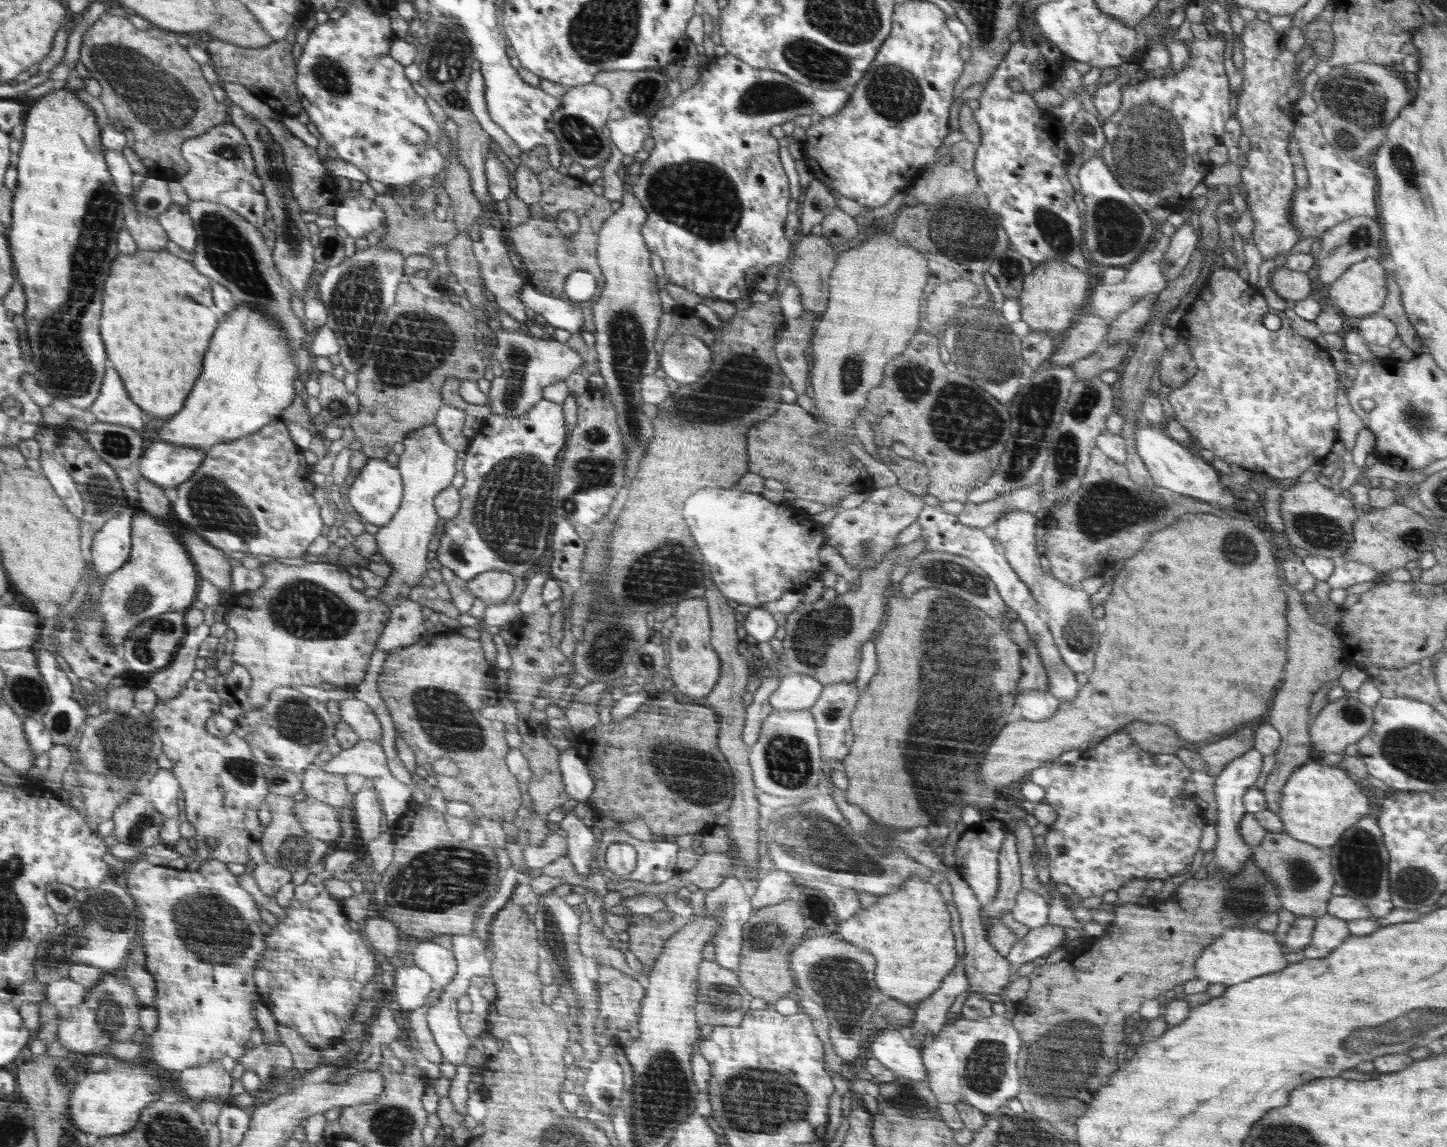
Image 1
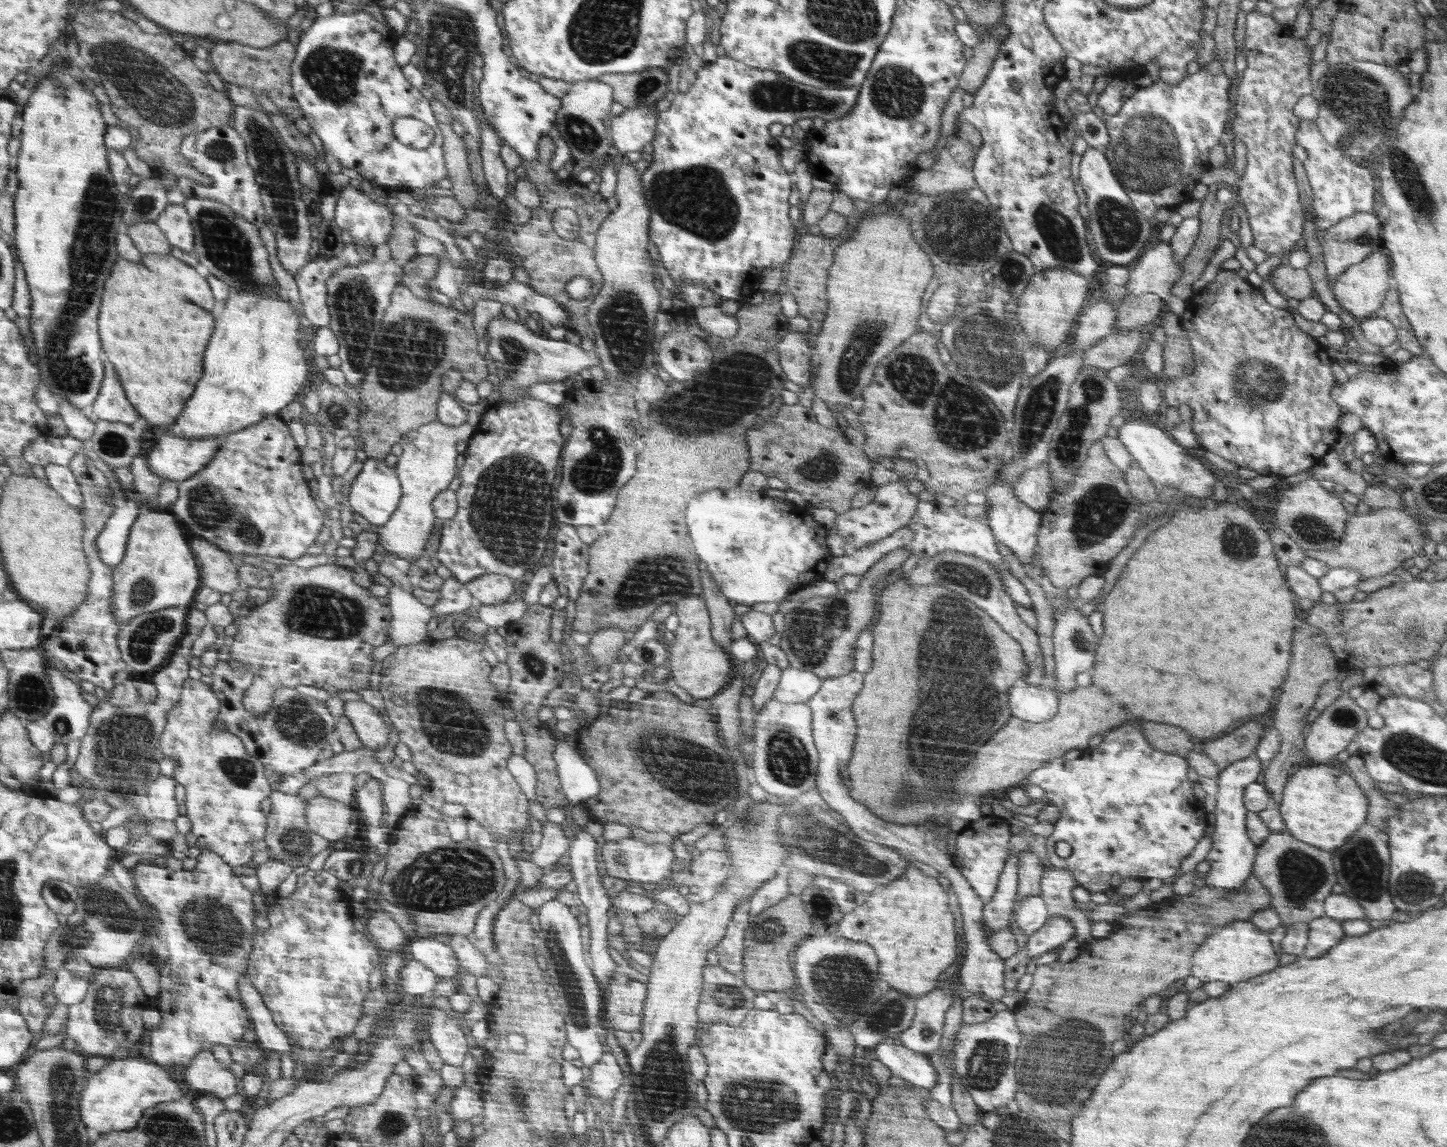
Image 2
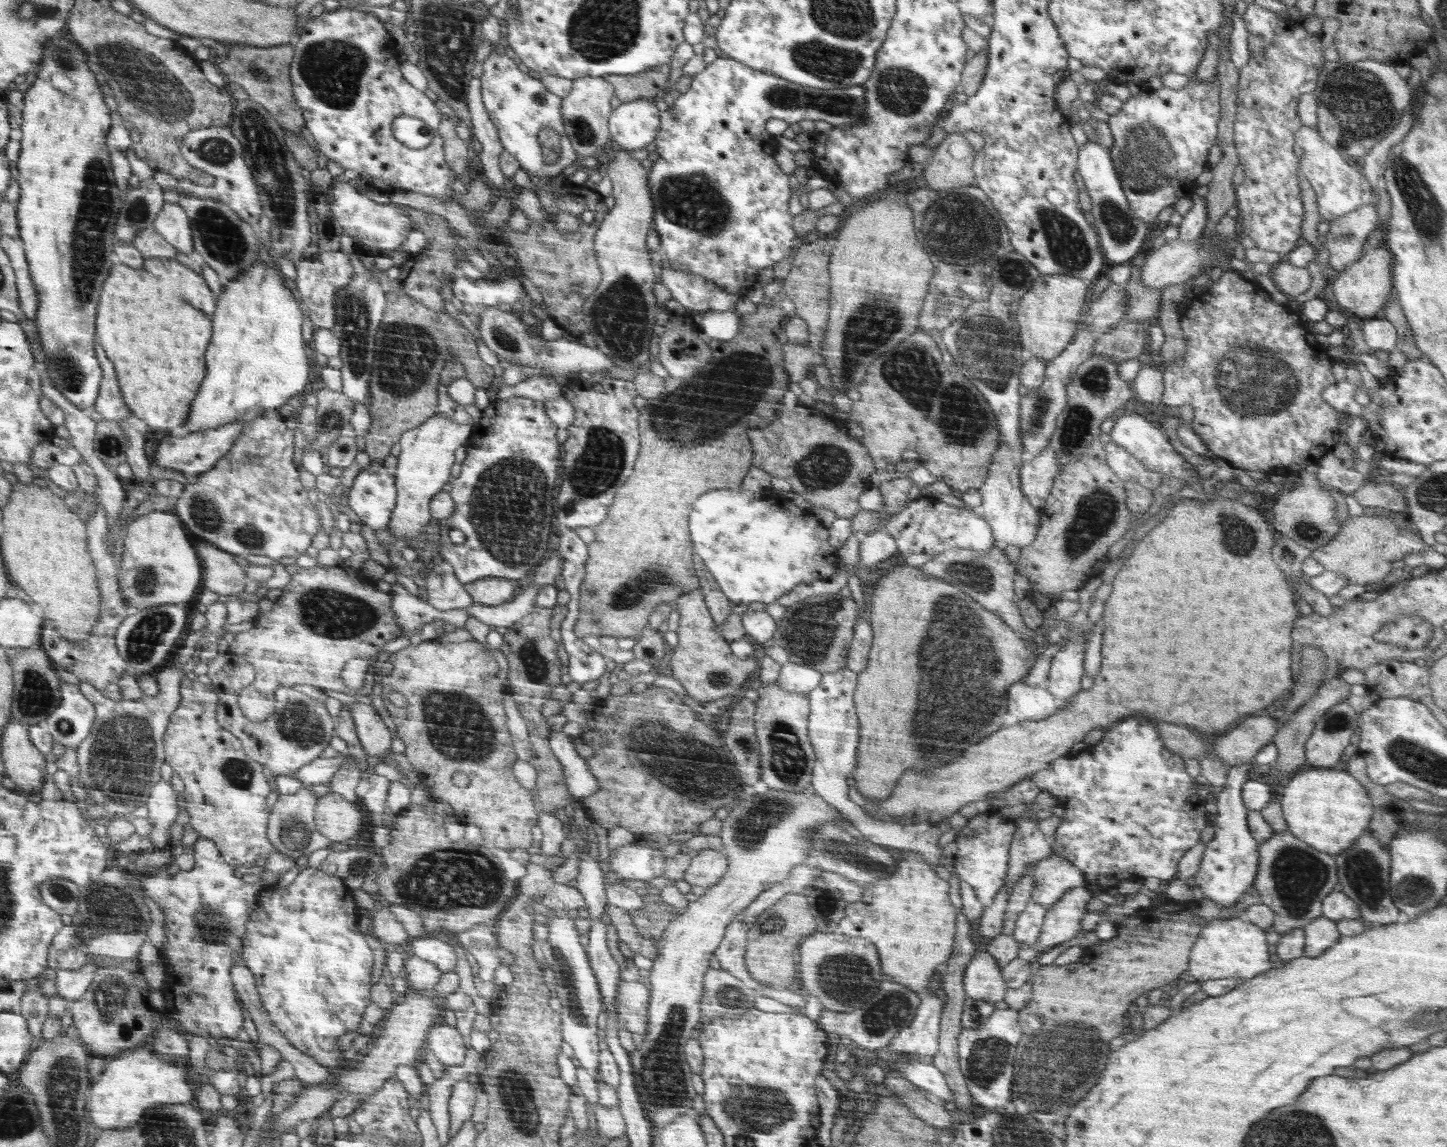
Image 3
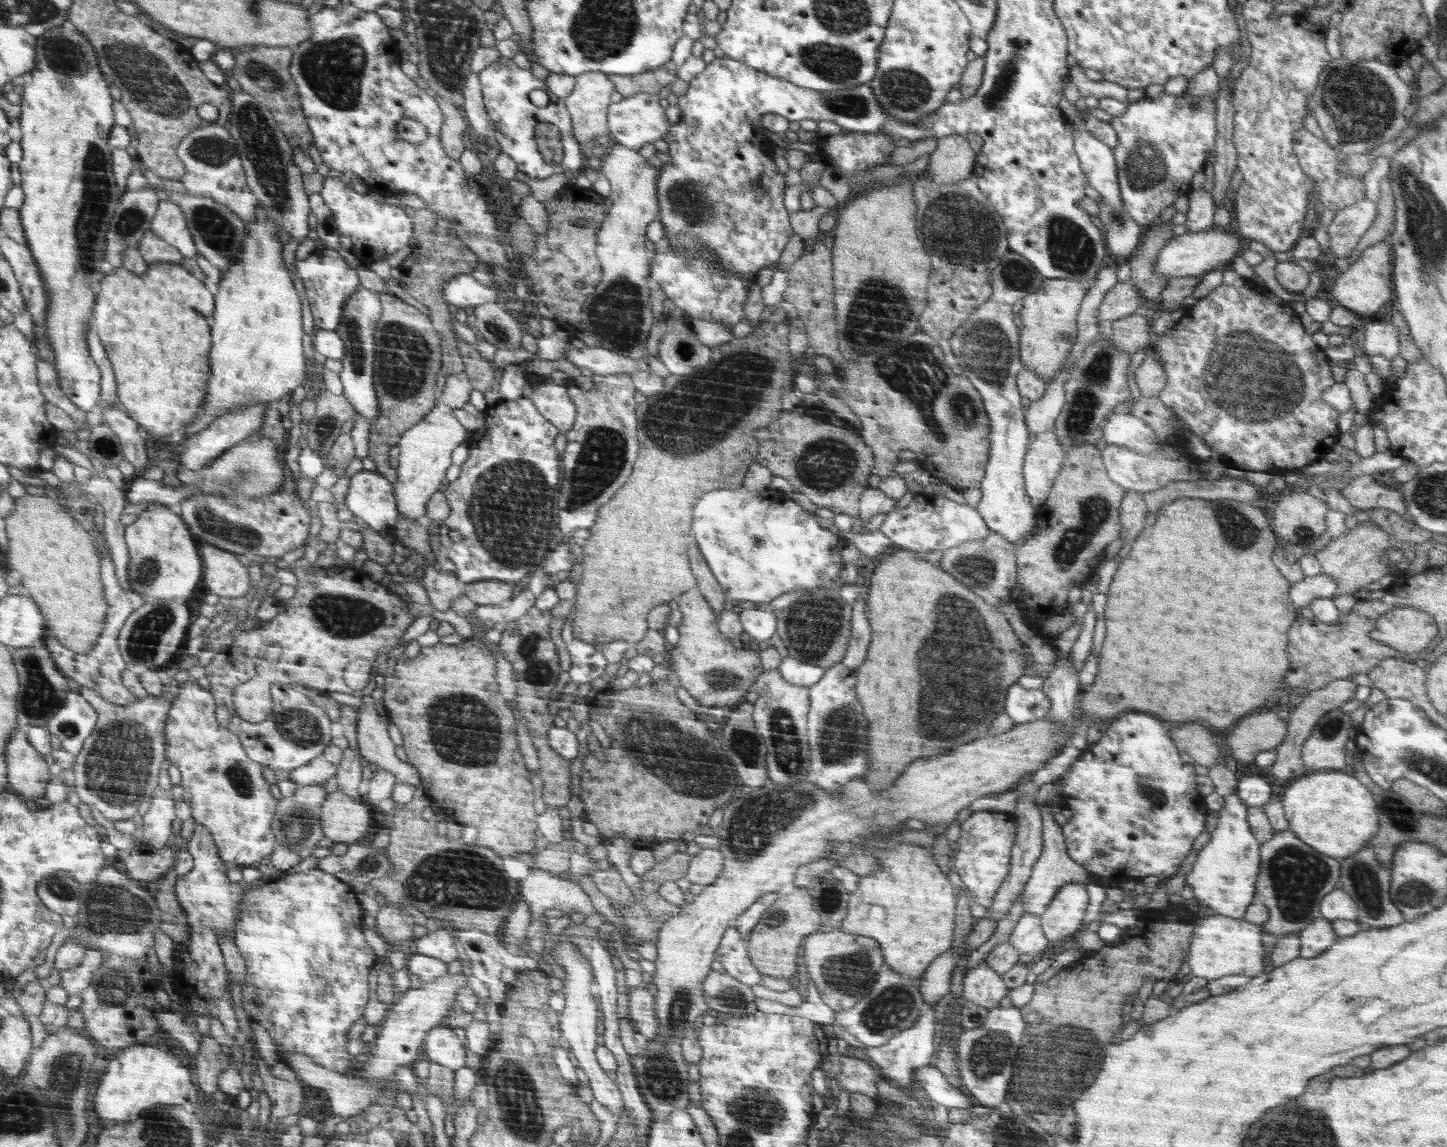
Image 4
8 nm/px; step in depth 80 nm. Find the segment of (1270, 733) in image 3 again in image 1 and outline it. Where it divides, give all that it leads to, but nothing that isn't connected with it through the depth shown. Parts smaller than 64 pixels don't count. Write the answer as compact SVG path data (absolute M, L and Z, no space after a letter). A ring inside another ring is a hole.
M1245 727L1230 736L1221 736L1214 743L1201 744L1198 754L1205 762L1208 776L1217 777L1233 758L1248 752L1255 746L1255 733Z

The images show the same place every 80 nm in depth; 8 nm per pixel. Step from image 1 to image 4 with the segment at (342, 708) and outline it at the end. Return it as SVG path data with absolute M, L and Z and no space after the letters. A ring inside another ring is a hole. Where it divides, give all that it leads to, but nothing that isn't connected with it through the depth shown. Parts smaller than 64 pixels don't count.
M372 704L362 705L358 708L357 718L357 743L362 757L369 760L370 763L377 764L380 768L390 771L397 780L396 784L412 784L417 787L421 784L419 772L416 767L408 764L407 761L402 761L396 757L395 745L388 735L388 719L380 716L378 711Z

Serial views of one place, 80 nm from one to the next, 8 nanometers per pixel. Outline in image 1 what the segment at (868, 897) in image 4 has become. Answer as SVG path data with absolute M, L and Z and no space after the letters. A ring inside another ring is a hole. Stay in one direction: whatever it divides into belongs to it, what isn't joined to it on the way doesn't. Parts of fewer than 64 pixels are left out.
M920 876L905 880L896 892L881 895L871 907L861 907L833 932L836 937L878 956L877 987L888 998L904 1002L904 1005L916 1005L929 999L959 959L946 902L938 888L924 882Z

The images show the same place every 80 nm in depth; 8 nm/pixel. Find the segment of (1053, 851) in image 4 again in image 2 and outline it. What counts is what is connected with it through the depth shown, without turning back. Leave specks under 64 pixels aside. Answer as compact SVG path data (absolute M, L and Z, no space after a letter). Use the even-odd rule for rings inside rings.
M1051 866L1048 871L1043 869L1041 876L1041 893L1049 915L1065 916L1073 925L1073 936L1081 946L1093 939L1090 932L1091 919L1086 917L1086 910L1077 906L1072 898L1072 889L1078 887L1075 876L1065 868Z

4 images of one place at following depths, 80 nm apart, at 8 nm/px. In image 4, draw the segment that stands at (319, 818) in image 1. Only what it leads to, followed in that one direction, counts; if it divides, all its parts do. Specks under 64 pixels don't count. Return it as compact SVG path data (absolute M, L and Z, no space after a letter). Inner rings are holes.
M340 791L330 793L321 809L321 831L330 840L354 843L370 828L368 806Z

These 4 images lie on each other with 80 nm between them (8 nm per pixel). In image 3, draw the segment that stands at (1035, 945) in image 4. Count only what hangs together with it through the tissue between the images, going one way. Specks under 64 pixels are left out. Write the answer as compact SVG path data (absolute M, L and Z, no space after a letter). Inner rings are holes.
M1030 899L1026 908L1018 915L1012 936L1018 944L1027 944L1036 948L1035 942L1041 933L1047 909L1039 902Z

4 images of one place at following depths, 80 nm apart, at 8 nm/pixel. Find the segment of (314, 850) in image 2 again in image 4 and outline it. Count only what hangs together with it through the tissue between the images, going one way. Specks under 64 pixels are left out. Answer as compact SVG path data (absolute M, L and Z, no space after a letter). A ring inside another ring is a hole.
M323 784L298 786L292 796L282 797L273 816L273 833L278 844L298 850L314 850L325 835L321 831L321 809L329 795Z

